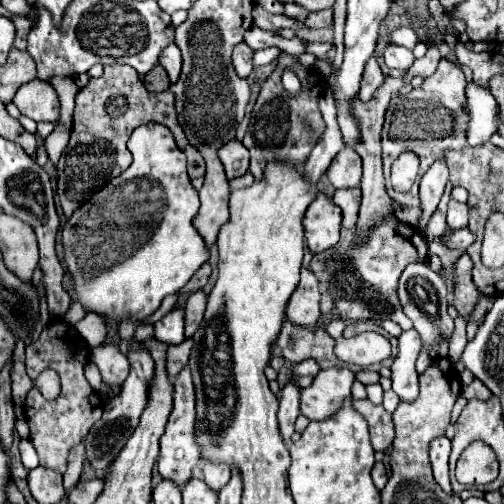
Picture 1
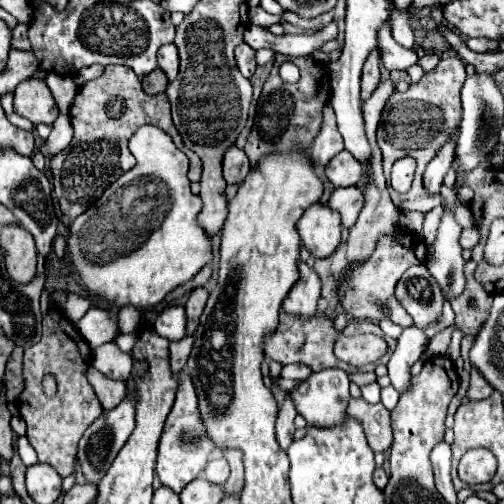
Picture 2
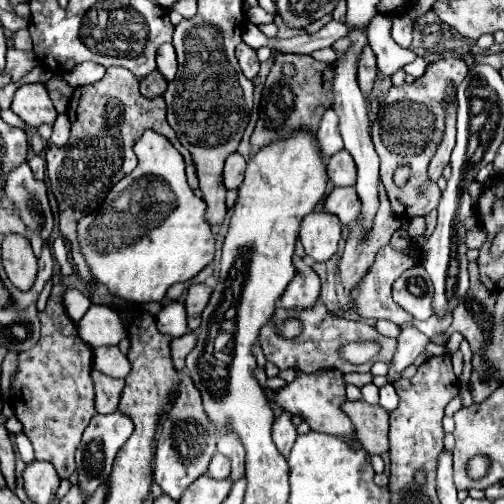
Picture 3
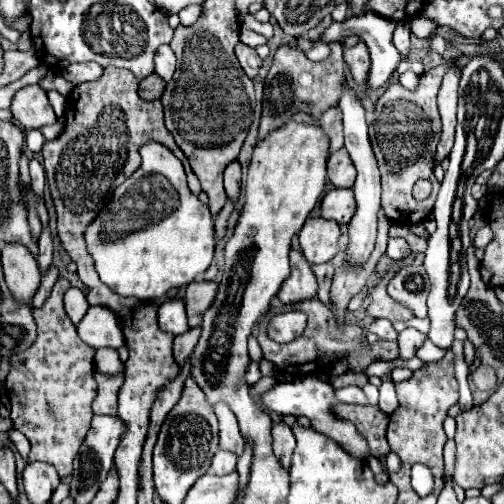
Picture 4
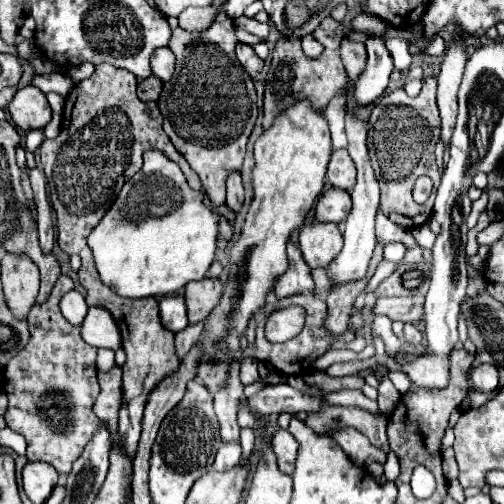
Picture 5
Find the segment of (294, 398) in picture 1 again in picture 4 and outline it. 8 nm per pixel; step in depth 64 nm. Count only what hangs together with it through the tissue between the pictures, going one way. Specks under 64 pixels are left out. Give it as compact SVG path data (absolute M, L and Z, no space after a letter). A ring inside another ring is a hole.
M282 422L278 426L272 428L272 440L274 440L274 454L280 460L282 468L290 468L290 460L292 460L292 452L296 448L296 438L292 436L292 430L288 426L284 426Z

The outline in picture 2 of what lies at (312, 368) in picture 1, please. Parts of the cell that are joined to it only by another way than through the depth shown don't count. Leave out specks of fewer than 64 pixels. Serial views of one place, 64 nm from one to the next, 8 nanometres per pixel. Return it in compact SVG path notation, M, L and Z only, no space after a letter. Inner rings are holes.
M290 364L290 366L284 366L282 368L282 378L290 378L290 380L304 380L306 376L310 376L312 370L310 368L304 368L300 364Z

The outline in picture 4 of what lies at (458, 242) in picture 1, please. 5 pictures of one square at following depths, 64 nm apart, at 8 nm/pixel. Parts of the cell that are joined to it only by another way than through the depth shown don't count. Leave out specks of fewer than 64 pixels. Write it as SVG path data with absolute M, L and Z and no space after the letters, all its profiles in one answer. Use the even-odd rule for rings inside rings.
M486 224L484 228L480 228L480 230L478 230L478 234L476 234L476 238L474 238L474 246L476 246L476 248L486 248L486 246L490 244L492 236L494 236L494 234L492 234L490 226Z

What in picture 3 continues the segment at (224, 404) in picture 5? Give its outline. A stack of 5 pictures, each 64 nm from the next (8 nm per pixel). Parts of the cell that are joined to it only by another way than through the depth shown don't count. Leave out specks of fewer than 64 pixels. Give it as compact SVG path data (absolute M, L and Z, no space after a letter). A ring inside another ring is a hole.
M224 430L218 436L218 452L226 454L232 462L232 480L238 480L244 474L244 446L232 430Z

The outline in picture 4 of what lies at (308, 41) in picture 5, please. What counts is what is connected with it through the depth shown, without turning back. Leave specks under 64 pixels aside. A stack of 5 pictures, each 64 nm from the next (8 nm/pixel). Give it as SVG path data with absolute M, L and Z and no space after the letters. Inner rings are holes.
M316 42L316 44L314 44L310 50L306 50L304 54L306 54L310 60L324 60L324 58L328 58L330 48L328 48L326 44L322 44L322 42L320 42L320 44Z

